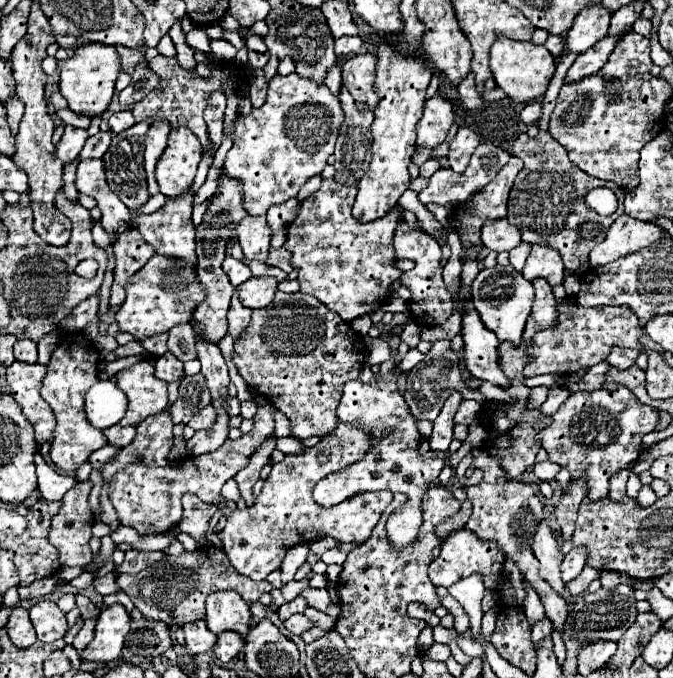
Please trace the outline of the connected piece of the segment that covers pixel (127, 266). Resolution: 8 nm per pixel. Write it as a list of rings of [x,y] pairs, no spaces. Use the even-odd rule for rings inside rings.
[[[128,227],[122,231],[112,243],[116,267],[114,267],[114,285],[110,295],[110,305],[118,307],[124,303],[124,283],[130,275],[142,269],[148,259],[154,255],[154,249],[144,241],[136,227]]]

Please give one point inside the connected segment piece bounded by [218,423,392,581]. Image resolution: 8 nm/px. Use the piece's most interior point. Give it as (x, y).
(284, 514)

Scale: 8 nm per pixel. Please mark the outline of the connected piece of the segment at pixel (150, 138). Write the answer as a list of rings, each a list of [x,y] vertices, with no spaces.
[[[162,121],[158,125],[152,125],[148,129],[148,135],[146,135],[144,159],[146,159],[146,175],[148,175],[148,191],[150,191],[150,195],[158,193],[158,183],[154,179],[154,167],[156,167],[156,161],[160,159],[162,151],[166,149],[168,133],[170,133],[170,127],[166,125],[166,121]]]

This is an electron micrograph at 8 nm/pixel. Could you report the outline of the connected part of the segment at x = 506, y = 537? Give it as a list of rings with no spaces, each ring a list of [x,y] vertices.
[[[472,449],[474,455],[474,469],[482,469],[484,471],[484,479],[478,485],[466,485],[468,491],[468,499],[472,501],[472,515],[468,519],[468,529],[474,531],[482,541],[494,541],[498,545],[498,549],[516,563],[516,567],[520,569],[522,577],[532,585],[532,589],[540,595],[540,601],[546,609],[546,615],[550,617],[550,621],[554,623],[554,629],[562,631],[562,625],[566,621],[568,615],[568,605],[564,601],[564,597],[560,597],[558,593],[554,593],[550,589],[550,585],[546,585],[546,581],[540,579],[538,575],[538,561],[532,553],[532,537],[540,525],[542,517],[543,504],[540,501],[536,491],[531,485],[526,485],[521,481],[509,480],[502,477],[502,469],[500,465],[494,461],[494,457],[486,457],[486,453],[482,453],[482,449]]]

